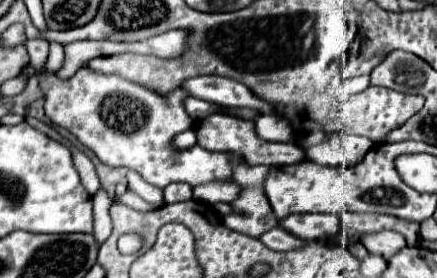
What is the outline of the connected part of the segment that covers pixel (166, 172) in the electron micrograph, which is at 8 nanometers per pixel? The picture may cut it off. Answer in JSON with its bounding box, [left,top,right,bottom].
[25,38,243,188]

